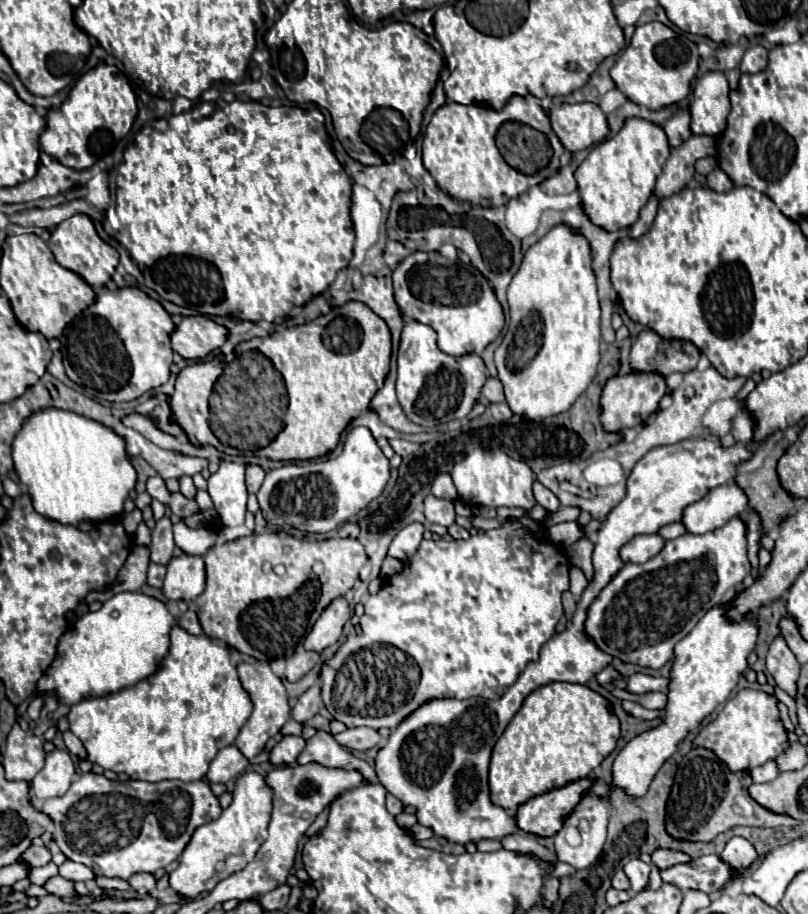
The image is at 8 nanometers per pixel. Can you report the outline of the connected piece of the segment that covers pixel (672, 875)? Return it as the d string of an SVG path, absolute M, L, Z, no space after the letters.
M705 855L683 865L661 869L661 879L679 889L699 889L707 895L727 889L731 879L731 867L719 861L717 855Z

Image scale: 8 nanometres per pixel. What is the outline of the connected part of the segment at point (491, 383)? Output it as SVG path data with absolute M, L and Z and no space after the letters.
M495 377L487 379L487 383L483 385L481 393L483 393L483 397L487 399L487 403L501 403L501 401L505 401L505 397L503 397L503 385L501 385L501 381L495 379Z

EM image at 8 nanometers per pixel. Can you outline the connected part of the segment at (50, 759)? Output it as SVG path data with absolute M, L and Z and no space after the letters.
M55 749L55 751L47 753L45 767L33 777L33 781L31 781L33 793L39 799L59 797L69 789L73 775L75 775L75 763L73 763L69 751Z

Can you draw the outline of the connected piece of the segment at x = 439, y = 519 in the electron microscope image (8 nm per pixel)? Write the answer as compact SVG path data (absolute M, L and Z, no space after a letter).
M433 495L425 497L425 517L429 523L439 523L439 525L453 525L455 523L455 509L451 501L437 499Z

